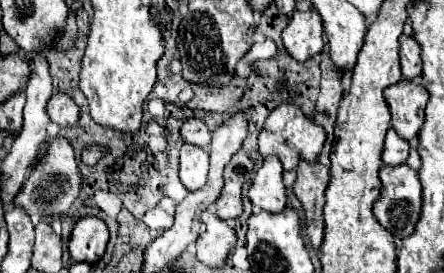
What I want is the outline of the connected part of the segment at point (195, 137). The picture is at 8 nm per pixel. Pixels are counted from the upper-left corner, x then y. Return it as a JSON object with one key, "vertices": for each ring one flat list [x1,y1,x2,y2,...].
{"vertices":[[188,118,180,130,184,142,200,146,204,150,208,150,210,146,210,130,206,128,206,124,200,118]]}

